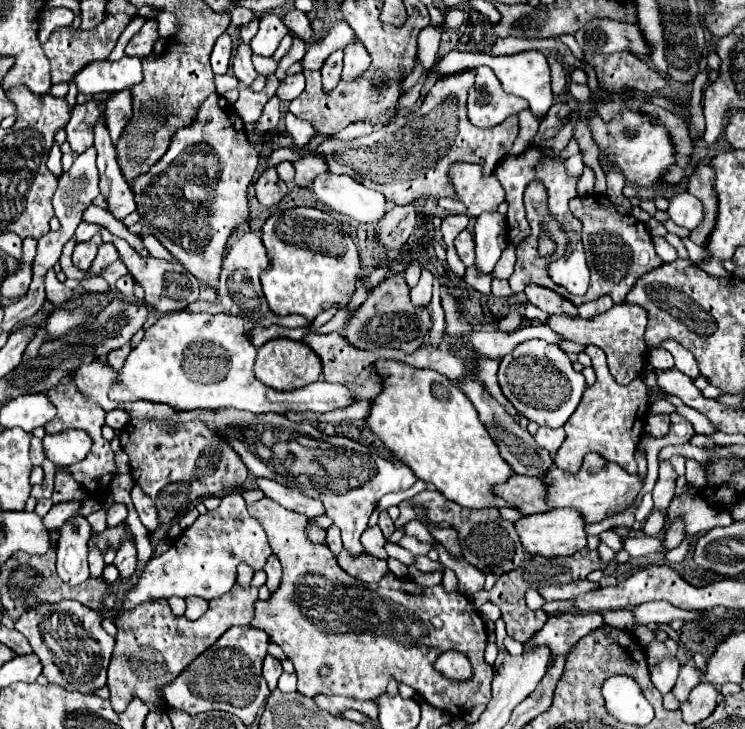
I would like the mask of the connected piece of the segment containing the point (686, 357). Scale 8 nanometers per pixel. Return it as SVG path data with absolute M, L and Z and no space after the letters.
M664 341L664 345L662 345L662 347L664 347L664 349L668 349L668 351L674 355L676 369L680 369L682 373L686 373L686 375L688 375L688 377L692 377L692 379L700 377L698 361L696 361L696 357L694 357L688 349L684 349L682 345L678 345L676 341Z

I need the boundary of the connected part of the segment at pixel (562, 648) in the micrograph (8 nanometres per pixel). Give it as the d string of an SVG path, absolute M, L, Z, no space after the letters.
M600 613L556 615L550 617L546 625L524 643L524 649L548 647L550 661L554 661L558 655L568 655L582 637L586 637L600 625L604 625L604 617Z

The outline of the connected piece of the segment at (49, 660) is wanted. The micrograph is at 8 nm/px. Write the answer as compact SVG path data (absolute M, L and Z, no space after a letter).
M60 601L56 605L46 603L28 609L16 621L16 629L30 641L44 667L44 677L50 683L84 695L106 687L106 669L114 639L102 629L102 613L94 613L78 601Z

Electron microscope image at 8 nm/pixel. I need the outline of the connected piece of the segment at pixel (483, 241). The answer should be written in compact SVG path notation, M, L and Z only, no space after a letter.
M498 211L482 213L474 225L474 241L476 241L476 267L484 273L490 273L508 243L506 217Z

